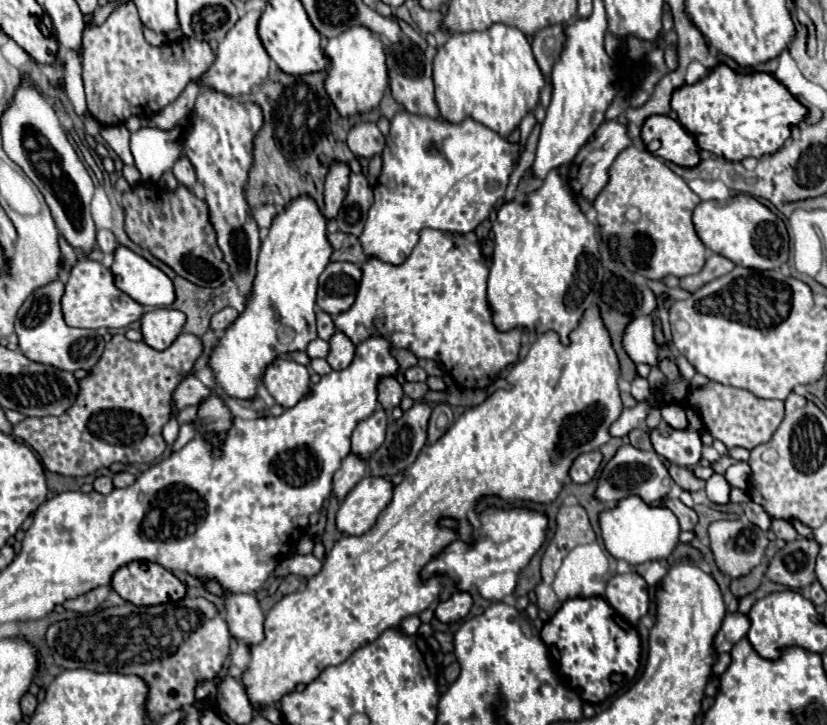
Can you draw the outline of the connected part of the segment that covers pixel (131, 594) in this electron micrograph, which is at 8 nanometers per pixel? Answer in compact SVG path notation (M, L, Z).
M134 561L120 567L112 577L114 591L134 605L164 605L182 601L186 585L162 565L148 561Z

